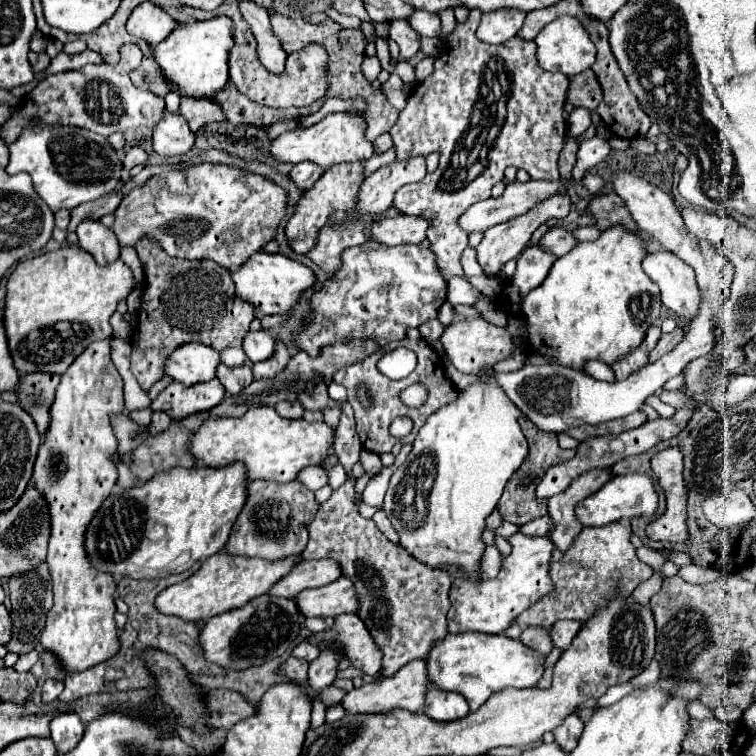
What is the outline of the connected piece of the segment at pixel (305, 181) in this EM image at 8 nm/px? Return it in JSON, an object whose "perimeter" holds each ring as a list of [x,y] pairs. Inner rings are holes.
{"perimeter":[[[300,162],[298,166],[294,166],[288,174],[288,178],[296,184],[296,188],[300,192],[308,190],[310,186],[314,186],[314,182],[320,178],[322,170],[318,170],[318,166],[314,166],[312,162]]]}

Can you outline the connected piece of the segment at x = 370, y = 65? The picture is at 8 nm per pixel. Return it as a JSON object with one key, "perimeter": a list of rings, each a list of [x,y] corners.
{"perimeter":[[[376,56],[374,58],[366,58],[362,62],[362,74],[368,78],[368,82],[374,82],[378,78],[380,70],[382,70],[382,66],[380,66],[380,62],[378,62]]]}

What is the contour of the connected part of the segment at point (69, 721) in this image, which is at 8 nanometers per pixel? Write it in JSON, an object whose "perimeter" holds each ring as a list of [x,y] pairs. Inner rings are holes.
{"perimeter":[[[58,714],[50,722],[52,740],[60,754],[70,752],[84,736],[84,724],[80,722],[78,714]]]}

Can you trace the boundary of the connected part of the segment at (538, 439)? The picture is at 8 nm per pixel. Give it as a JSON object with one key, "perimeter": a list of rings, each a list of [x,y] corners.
{"perimeter":[[[520,418],[518,420],[520,426],[522,426],[522,432],[528,440],[528,446],[530,446],[530,452],[526,456],[526,462],[518,468],[518,472],[514,472],[514,476],[510,478],[510,482],[506,484],[506,490],[498,502],[498,512],[502,516],[502,520],[508,520],[516,526],[522,526],[534,518],[540,518],[540,516],[546,516],[546,502],[538,502],[536,496],[534,496],[534,490],[536,490],[536,484],[538,480],[546,474],[546,470],[554,464],[560,464],[560,462],[566,462],[570,458],[574,458],[576,450],[562,450],[558,446],[558,436],[556,434],[542,434],[540,430],[534,430],[534,424],[528,422],[526,418]]]}

